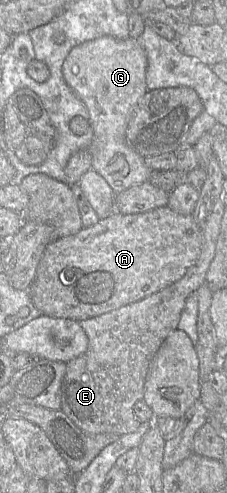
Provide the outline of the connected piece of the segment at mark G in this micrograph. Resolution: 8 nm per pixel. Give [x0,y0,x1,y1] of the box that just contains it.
[62,36,151,195]

